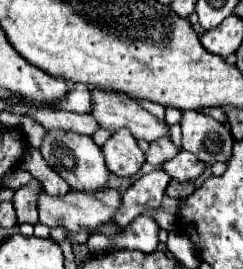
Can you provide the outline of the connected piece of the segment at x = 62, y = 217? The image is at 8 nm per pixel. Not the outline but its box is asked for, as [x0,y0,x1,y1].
[37,189,121,233]

